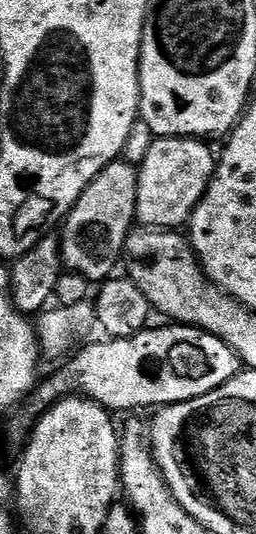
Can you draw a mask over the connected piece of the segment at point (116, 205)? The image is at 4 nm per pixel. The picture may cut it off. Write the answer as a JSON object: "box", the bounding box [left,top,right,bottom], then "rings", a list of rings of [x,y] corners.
{"box":[60,161,137,282],"rings":[[[113,161],[103,169],[92,180],[90,186],[80,196],[78,202],[66,215],[60,230],[60,248],[63,267],[70,272],[76,272],[82,277],[86,277],[90,282],[102,282],[109,279],[113,272],[118,258],[123,255],[124,245],[131,233],[131,224],[135,223],[136,217],[136,196],[137,169],[124,164],[125,161]]]}

